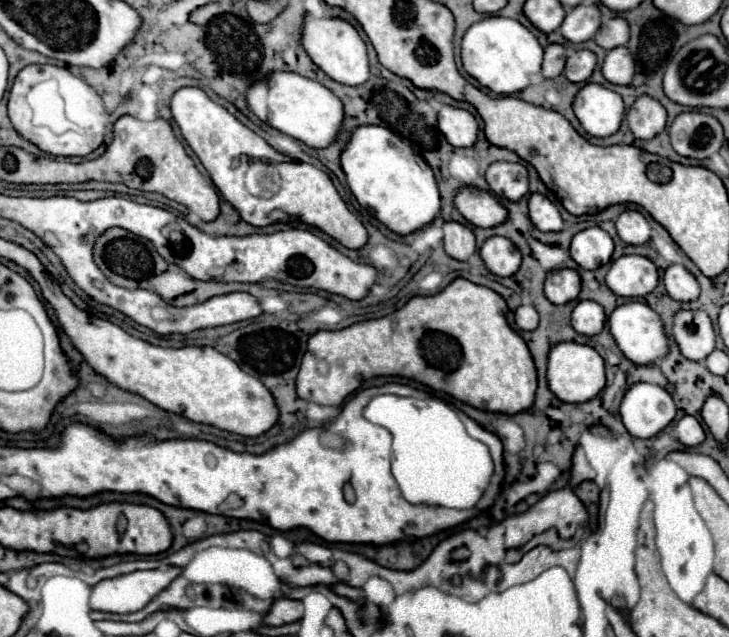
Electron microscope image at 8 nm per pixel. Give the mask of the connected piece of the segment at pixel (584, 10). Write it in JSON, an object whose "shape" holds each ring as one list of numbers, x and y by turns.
{"shape":[[576,5,568,11,564,23,560,25,560,33,572,43,584,43,600,27,600,9,596,5]]}

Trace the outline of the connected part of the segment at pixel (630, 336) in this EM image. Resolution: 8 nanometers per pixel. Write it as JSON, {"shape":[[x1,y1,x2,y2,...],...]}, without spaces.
{"shape":[[630,301,630,303,616,307,608,319,608,327,610,327,610,333,616,339,620,351,636,365,654,363,658,359,662,359,662,355,666,355,666,351,668,351,668,339,664,333,664,325,662,325,660,317,646,303]]}

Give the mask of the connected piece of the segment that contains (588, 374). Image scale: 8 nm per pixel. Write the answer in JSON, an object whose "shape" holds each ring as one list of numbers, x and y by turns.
{"shape":[[558,343,548,355,548,387,564,403,584,403,604,389,604,359,590,347,578,343]]}

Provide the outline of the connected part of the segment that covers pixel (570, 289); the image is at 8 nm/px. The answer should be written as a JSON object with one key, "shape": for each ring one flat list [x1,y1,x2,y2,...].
{"shape":[[560,269,554,273,548,273,544,283,544,293,554,305,562,305,568,301,574,301,580,293,580,275,574,269]]}

